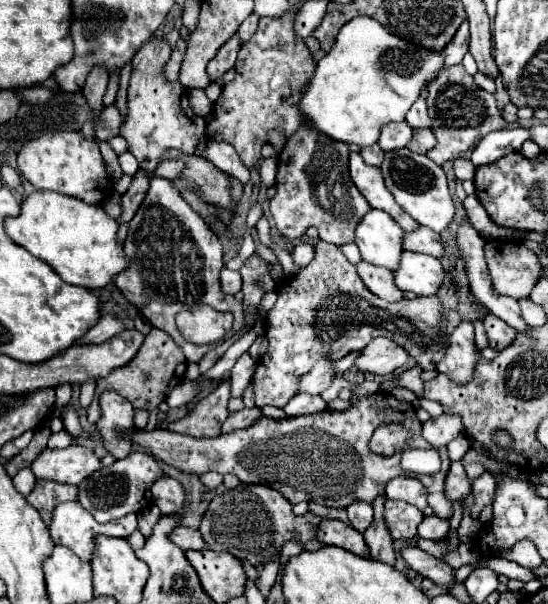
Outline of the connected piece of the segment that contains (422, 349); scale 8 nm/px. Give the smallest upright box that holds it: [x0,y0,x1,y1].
[255,240,447,408]

